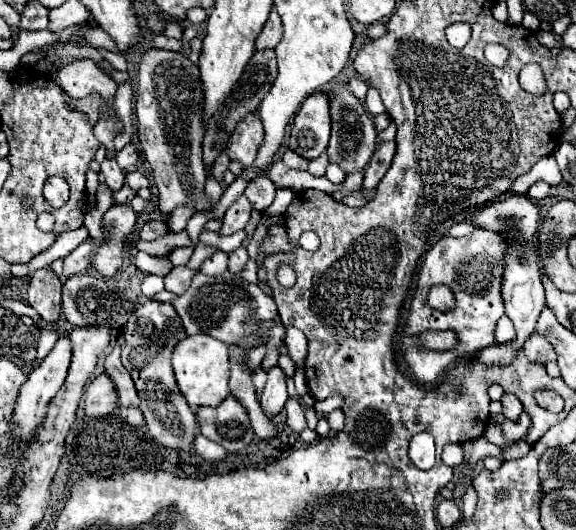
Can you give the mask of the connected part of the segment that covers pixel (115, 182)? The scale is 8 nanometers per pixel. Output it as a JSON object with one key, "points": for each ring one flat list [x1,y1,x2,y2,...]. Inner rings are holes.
{"points":[[111,155,107,161,103,161,103,163,101,163,101,171,103,171,103,175,107,177,107,187,109,187,111,191,115,191,115,189,121,189,121,187,123,187,125,171,117,165,115,155]]}

